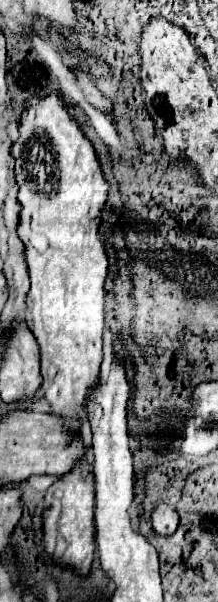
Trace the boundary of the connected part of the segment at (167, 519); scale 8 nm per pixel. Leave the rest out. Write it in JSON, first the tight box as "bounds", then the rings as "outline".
{"bounds":[151,505,179,535],"outline":[[[157,505],[151,513],[151,525],[157,535],[173,535],[179,525],[179,515],[169,505]]]}

